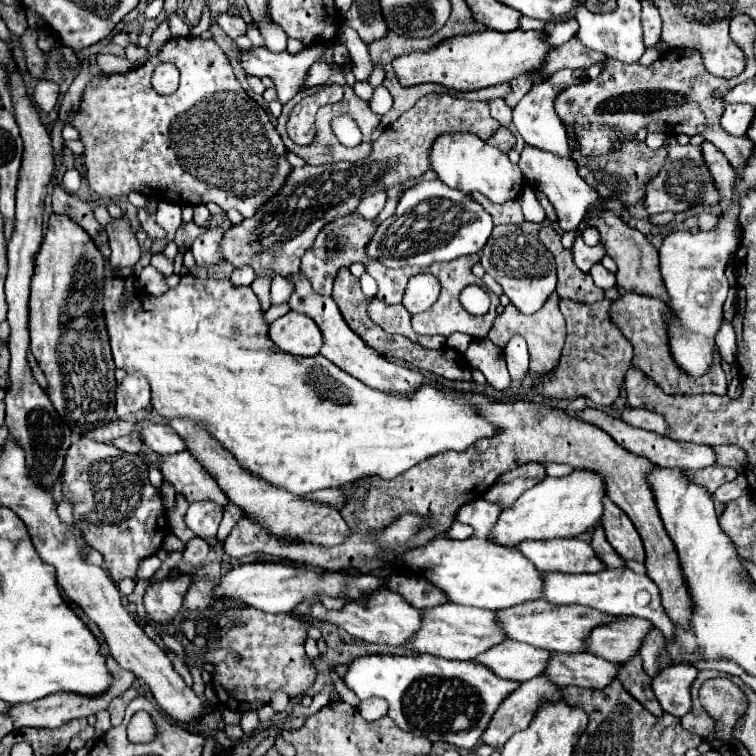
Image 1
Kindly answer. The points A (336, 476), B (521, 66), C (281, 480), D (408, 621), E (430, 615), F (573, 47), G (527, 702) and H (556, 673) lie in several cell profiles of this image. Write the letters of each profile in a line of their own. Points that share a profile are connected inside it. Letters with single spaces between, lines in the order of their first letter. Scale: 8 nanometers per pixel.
A C
B
D
E
F
G
H

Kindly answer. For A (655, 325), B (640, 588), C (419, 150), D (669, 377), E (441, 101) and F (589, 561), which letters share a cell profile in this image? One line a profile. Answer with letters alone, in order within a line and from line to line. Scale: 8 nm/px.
A D
B
C E
F

